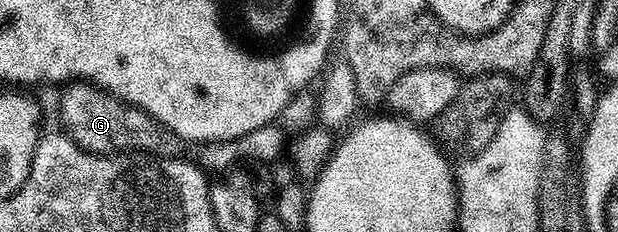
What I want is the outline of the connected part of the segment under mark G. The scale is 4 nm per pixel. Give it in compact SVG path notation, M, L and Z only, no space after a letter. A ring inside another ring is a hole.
M81 81L71 82L61 88L62 96L58 99L58 115L62 118L61 130L70 136L77 147L83 147L85 151L91 151L94 155L113 155L115 153L141 153L143 155L157 155L159 157L174 157L179 154L180 140L172 129L160 125L148 113L144 113L138 107L125 103L123 99L102 91L92 83Z

